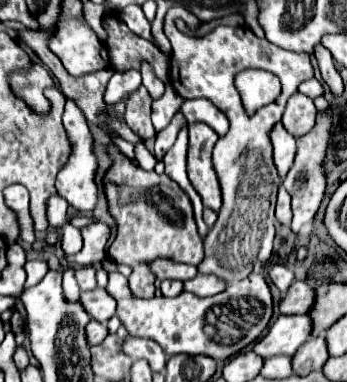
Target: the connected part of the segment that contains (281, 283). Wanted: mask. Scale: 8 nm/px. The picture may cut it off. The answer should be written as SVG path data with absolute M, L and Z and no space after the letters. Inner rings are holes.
M274 265L274 267L270 269L270 279L272 279L272 283L284 293L284 291L290 287L290 283L292 283L294 273L292 273L288 267L284 267L284 265Z

